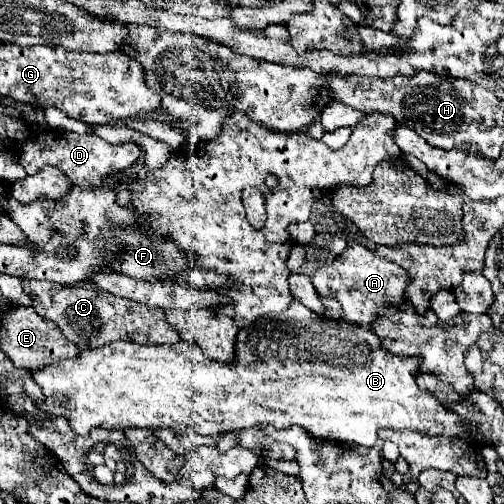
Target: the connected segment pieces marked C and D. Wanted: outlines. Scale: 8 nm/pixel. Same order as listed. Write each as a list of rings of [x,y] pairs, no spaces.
[[[23,281],[23,289],[33,297],[35,313],[57,323],[61,333],[81,351],[97,349],[117,339],[141,345],[175,345],[179,341],[177,331],[169,329],[169,325],[161,321],[161,309],[149,309],[147,305],[115,297],[93,283],[61,285],[55,281]]]
[[[47,129],[24,141],[19,152],[19,162],[27,175],[34,175],[37,173],[37,169],[41,169],[45,165],[55,165],[55,167],[63,169],[63,173],[67,177],[71,177],[71,181],[75,181],[79,187],[91,189],[91,187],[99,185],[105,177],[111,177],[111,175],[117,175],[117,173],[129,169],[137,161],[141,147],[135,145],[133,141],[111,145],[111,143],[103,141],[101,137],[97,137],[95,133],[79,135],[73,131]]]

